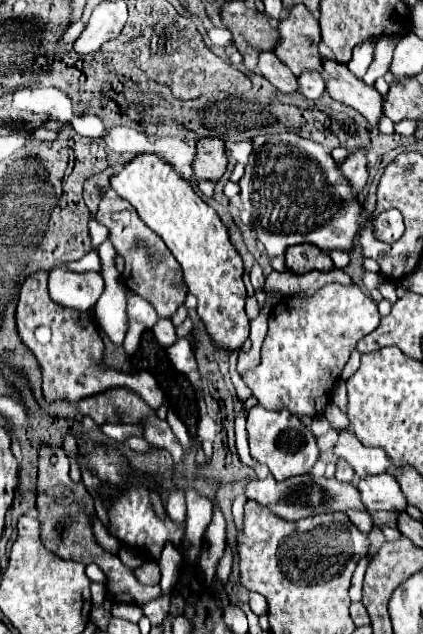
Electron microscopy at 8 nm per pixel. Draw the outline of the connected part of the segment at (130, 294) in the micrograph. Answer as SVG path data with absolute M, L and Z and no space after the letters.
M130 289L126 291L126 313L128 313L128 331L124 339L124 351L126 355L132 355L138 347L140 335L146 329L152 329L152 325L158 321L158 315L144 297L138 297L138 293Z

